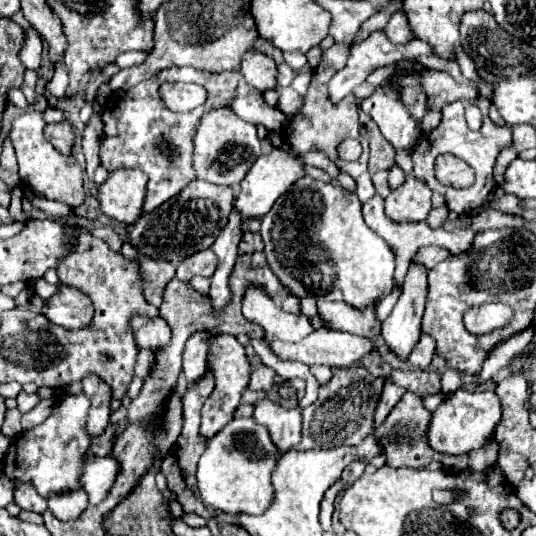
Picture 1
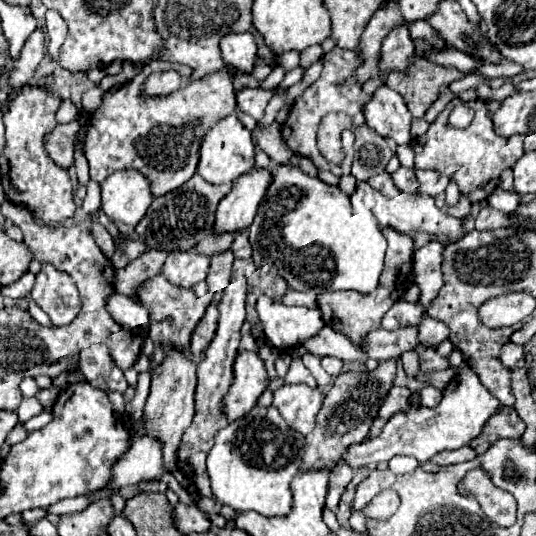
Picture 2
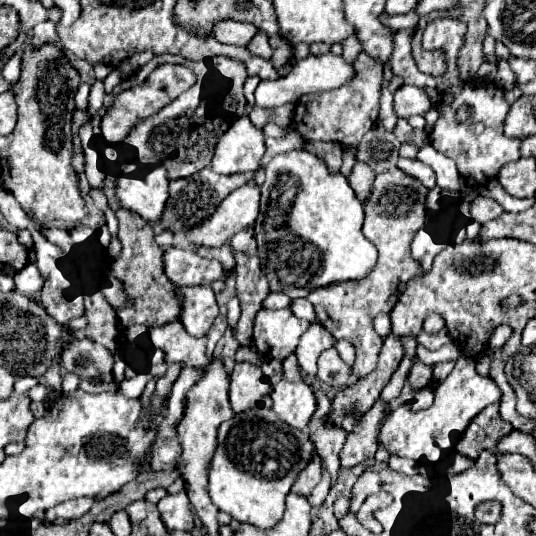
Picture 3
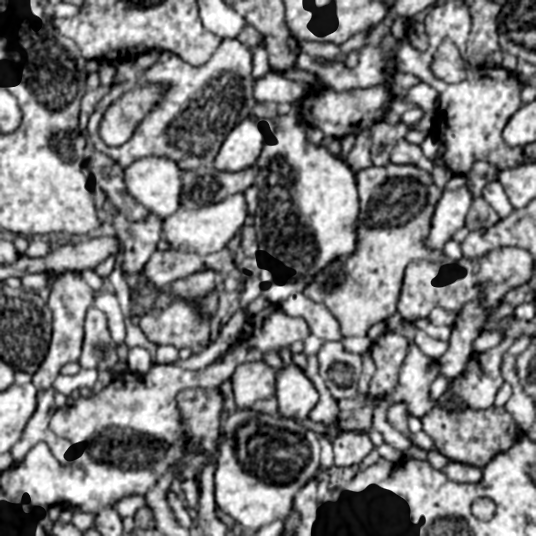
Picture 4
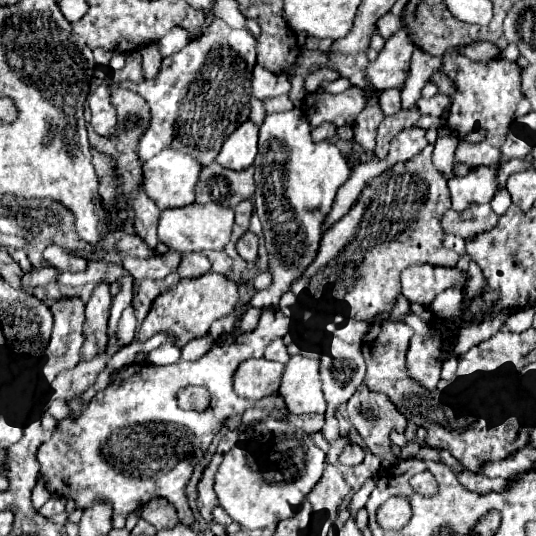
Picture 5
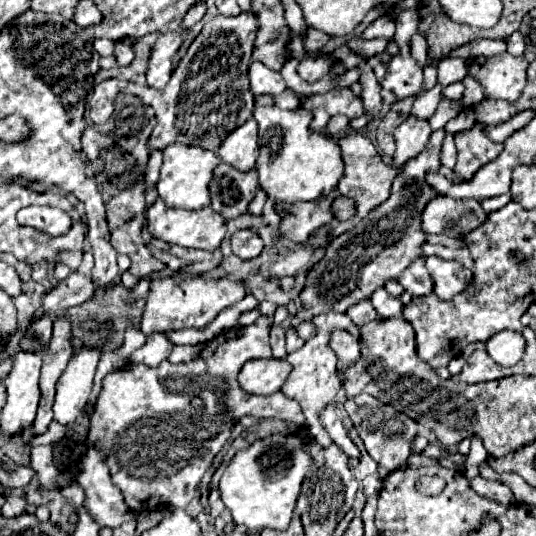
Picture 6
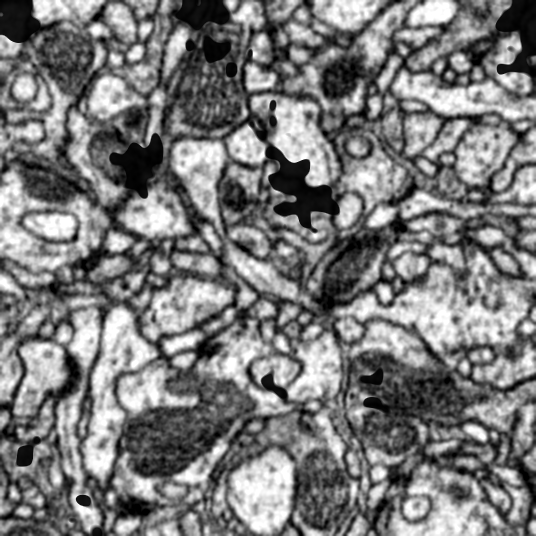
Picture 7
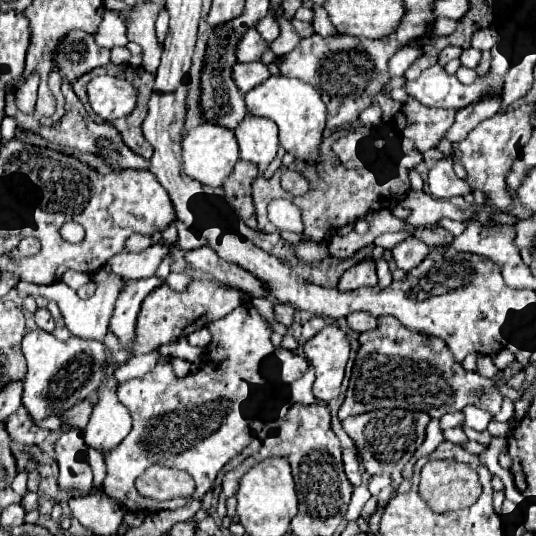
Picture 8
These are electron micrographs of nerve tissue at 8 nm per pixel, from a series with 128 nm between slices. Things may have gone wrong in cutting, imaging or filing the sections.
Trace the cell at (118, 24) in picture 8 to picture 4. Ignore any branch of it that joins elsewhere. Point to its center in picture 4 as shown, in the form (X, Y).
(64, 10)

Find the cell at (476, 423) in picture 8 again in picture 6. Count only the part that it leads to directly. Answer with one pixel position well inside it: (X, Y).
(478, 456)

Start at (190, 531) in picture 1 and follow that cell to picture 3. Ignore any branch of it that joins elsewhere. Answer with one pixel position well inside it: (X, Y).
(175, 510)

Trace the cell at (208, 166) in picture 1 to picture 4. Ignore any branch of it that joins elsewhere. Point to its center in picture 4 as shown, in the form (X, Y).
(241, 149)

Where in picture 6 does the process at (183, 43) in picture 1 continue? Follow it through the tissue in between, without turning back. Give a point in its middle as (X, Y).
(271, 47)

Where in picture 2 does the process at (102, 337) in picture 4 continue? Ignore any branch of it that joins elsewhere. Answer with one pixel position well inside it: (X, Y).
(95, 363)

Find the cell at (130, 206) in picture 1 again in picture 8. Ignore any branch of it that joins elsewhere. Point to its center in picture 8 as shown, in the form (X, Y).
(210, 152)

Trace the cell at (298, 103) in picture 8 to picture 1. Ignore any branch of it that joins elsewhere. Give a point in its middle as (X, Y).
(317, 245)

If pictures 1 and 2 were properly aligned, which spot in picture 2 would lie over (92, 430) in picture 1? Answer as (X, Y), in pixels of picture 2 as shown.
(100, 426)

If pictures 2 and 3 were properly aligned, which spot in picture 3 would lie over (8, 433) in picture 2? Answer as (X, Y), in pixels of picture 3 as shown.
(0, 437)

